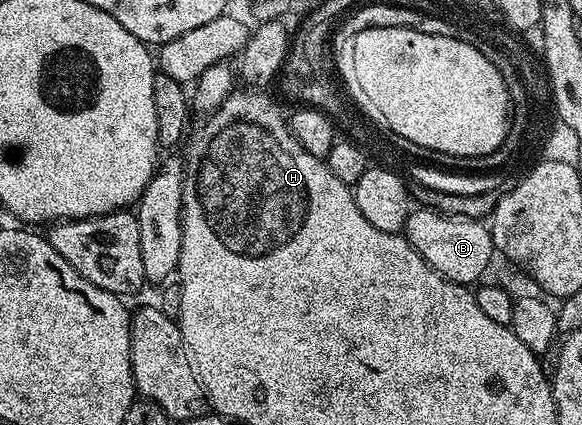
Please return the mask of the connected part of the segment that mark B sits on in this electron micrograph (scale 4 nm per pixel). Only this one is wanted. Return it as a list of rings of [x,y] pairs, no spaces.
[[[426,208],[412,209],[407,215],[405,237],[408,244],[416,250],[443,278],[460,284],[478,283],[487,265],[491,262],[491,254],[496,253],[495,242],[491,239],[491,231],[482,221],[473,218],[451,218],[447,214],[439,214],[436,210]]]

